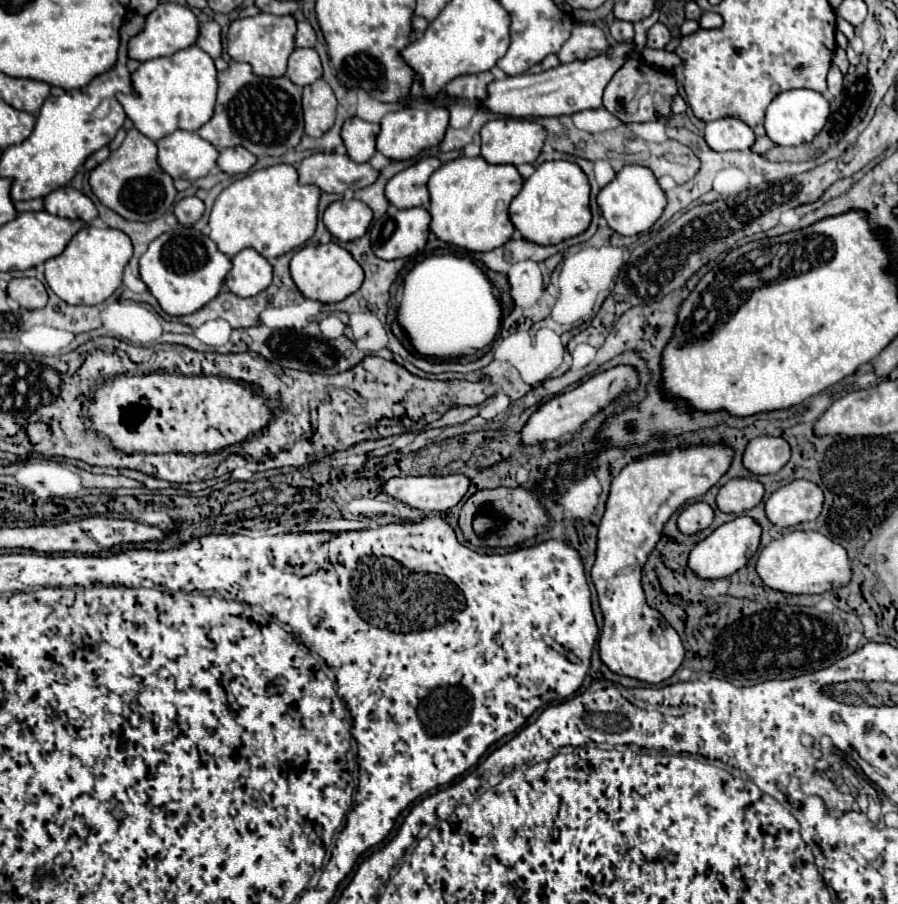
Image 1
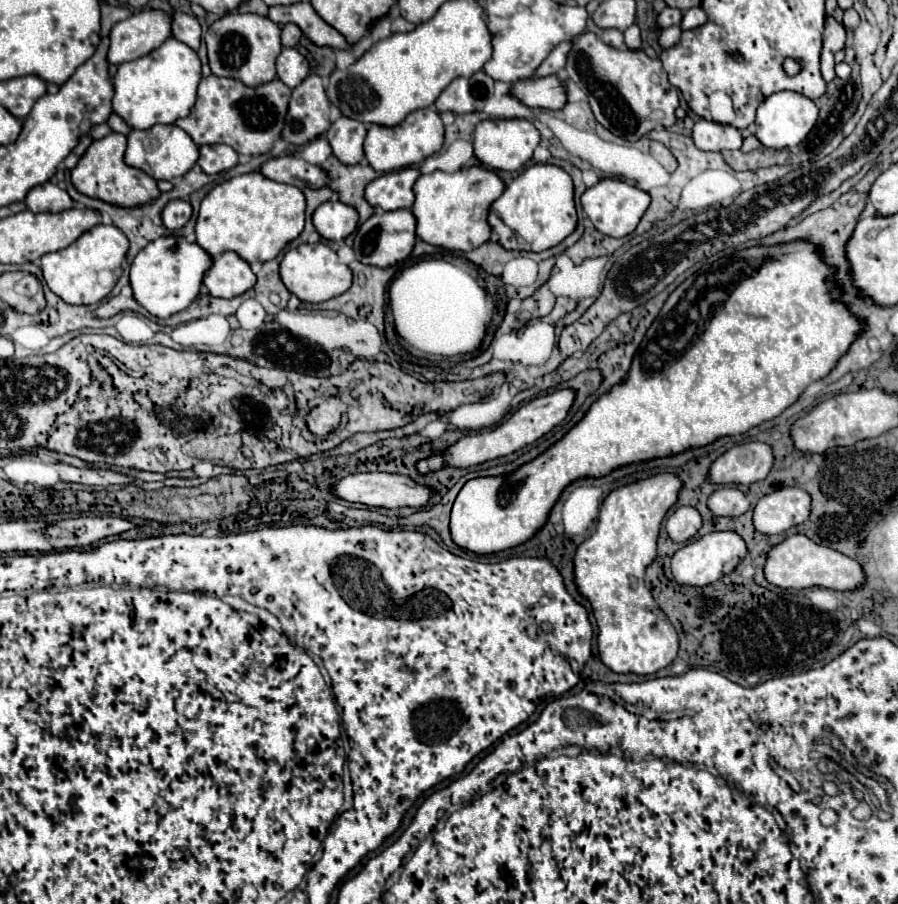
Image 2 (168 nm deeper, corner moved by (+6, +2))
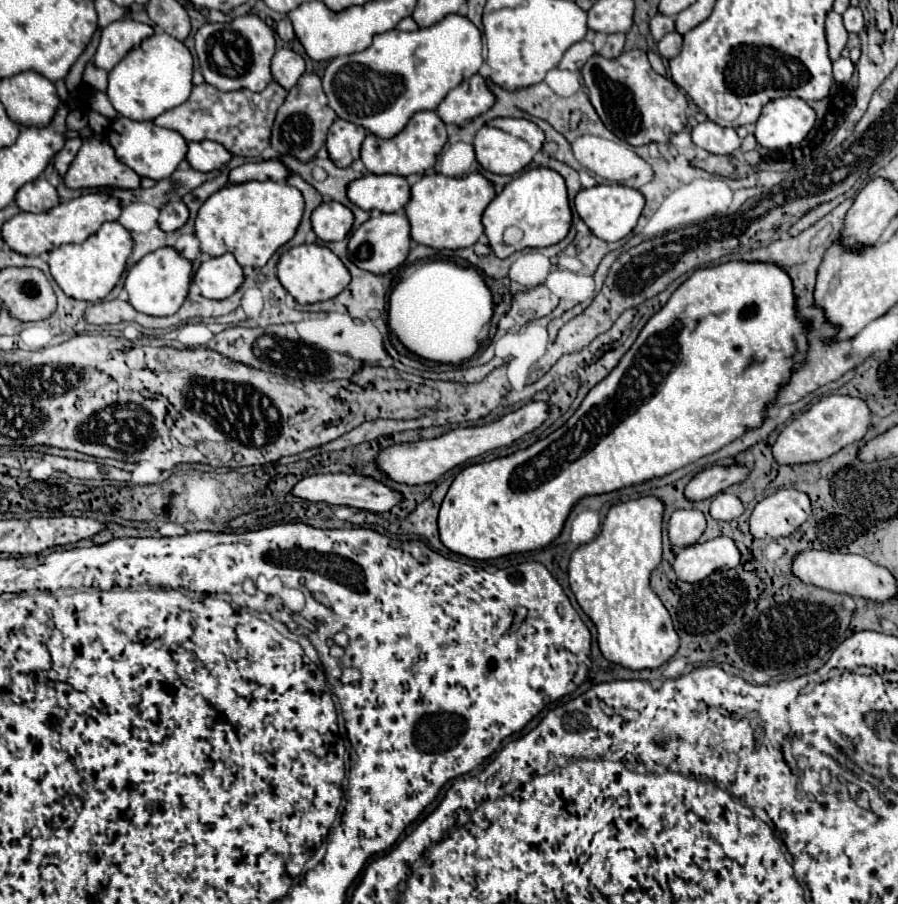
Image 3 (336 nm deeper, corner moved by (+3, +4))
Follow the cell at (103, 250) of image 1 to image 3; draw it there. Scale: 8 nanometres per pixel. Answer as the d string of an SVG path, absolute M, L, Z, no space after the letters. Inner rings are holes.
M103 223L97 233L79 245L61 245L49 253L49 267L55 283L65 295L79 301L101 301L117 285L121 273L125 271L127 257L131 253L133 239L131 233L119 223Z

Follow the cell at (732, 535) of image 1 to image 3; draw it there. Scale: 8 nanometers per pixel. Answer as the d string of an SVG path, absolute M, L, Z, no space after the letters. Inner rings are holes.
M715 537L705 543L695 543L677 553L673 569L681 581L695 583L721 569L739 565L741 553L733 539Z

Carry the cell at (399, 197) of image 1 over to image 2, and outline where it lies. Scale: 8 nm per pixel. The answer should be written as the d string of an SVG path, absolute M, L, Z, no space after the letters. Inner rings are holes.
M414 167L380 175L366 185L364 199L372 207L380 207L384 211L410 209L414 203L412 187L416 179L418 179L418 171Z

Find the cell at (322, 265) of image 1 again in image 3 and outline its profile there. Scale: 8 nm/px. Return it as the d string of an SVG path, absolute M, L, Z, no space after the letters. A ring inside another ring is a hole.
M311 243L311 245L299 245L281 255L281 261L277 265L277 277L281 285L295 297L297 303L307 305L307 303L317 303L317 301L327 301L335 295L339 295L351 281L351 275L343 261L325 245Z

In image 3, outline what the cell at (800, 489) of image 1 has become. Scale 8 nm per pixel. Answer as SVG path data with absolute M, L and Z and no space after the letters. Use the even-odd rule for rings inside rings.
M781 489L761 499L749 519L753 537L777 539L787 537L811 515L811 501L797 489Z

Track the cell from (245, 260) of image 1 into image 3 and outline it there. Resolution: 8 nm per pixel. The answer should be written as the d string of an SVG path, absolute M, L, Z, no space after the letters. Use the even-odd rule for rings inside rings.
M231 253L221 257L211 257L203 261L195 273L197 287L207 299L227 299L231 297L245 281L243 267L235 261Z

